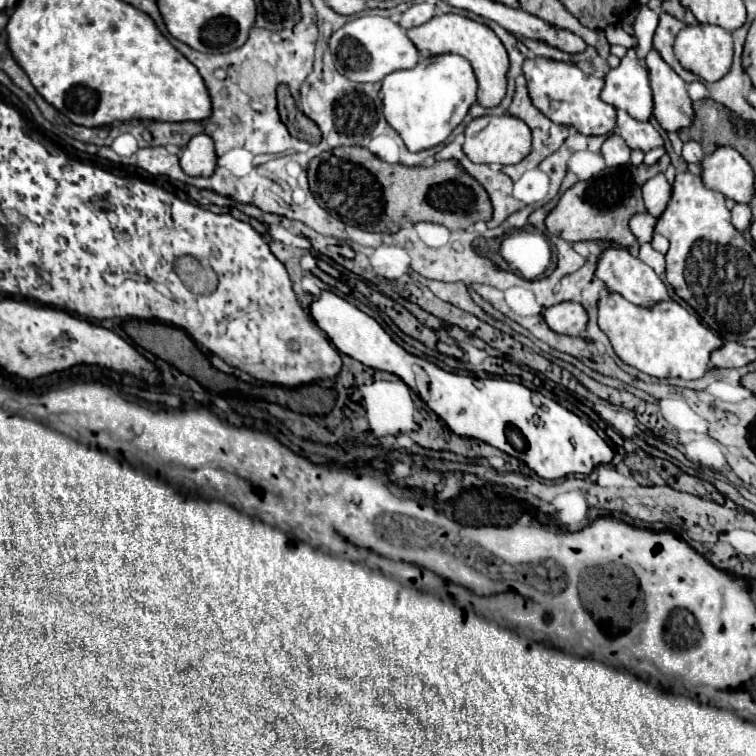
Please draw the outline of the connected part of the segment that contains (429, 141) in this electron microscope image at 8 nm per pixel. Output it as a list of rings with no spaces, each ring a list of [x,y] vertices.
[[[458,54],[424,58],[414,68],[396,70],[382,80],[386,120],[402,136],[410,152],[430,150],[446,142],[452,130],[466,118],[470,106],[476,102],[476,92],[476,74],[470,62]]]

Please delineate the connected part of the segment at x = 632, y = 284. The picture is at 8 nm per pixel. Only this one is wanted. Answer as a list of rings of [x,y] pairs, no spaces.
[[[626,248],[604,250],[600,256],[600,262],[598,262],[598,268],[596,268],[596,276],[608,286],[610,292],[618,292],[628,302],[644,306],[644,308],[654,308],[656,304],[660,304],[664,300],[672,300],[670,292],[668,292],[666,284],[660,280],[660,276],[648,264],[644,264],[640,258],[632,256]]]

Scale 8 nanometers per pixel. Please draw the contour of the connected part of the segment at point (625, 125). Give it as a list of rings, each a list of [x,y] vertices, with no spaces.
[[[618,110],[618,134],[626,140],[626,144],[632,150],[642,150],[648,152],[652,148],[664,146],[664,138],[660,136],[660,132],[650,124],[650,122],[640,122],[636,118],[632,118],[628,112]]]

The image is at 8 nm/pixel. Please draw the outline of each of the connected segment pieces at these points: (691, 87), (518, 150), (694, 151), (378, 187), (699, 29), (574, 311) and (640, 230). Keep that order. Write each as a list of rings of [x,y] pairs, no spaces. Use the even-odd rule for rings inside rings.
[[[692,82],[692,84],[688,84],[688,94],[690,94],[690,98],[696,102],[696,100],[702,100],[702,98],[706,98],[708,96],[708,90],[706,90],[706,86],[702,84],[702,82]]]
[[[480,116],[466,126],[464,152],[472,162],[482,164],[518,164],[532,150],[532,130],[516,116]]]
[[[686,142],[682,156],[684,156],[686,162],[694,162],[694,164],[700,164],[706,158],[706,154],[704,154],[704,150],[698,142]]]
[[[340,146],[330,152],[320,154],[314,158],[308,166],[308,180],[312,194],[316,196],[316,202],[330,212],[330,216],[336,216],[344,220],[346,224],[358,226],[366,232],[398,232],[404,224],[416,224],[416,222],[436,222],[444,224],[450,230],[464,230],[472,226],[478,220],[490,220],[492,218],[492,202],[488,192],[480,182],[476,182],[458,160],[440,160],[434,166],[402,166],[402,164],[388,164],[382,162],[378,156],[374,156],[368,148],[362,146]]]
[[[690,24],[678,32],[674,42],[674,52],[680,64],[690,72],[694,72],[698,78],[706,82],[720,80],[730,72],[730,66],[732,66],[732,56],[734,56],[732,34],[714,24]]]
[[[560,302],[542,312],[546,324],[560,334],[580,336],[588,326],[586,310],[576,302]]]
[[[636,214],[630,220],[630,230],[638,238],[638,242],[652,242],[656,218],[650,214]]]

